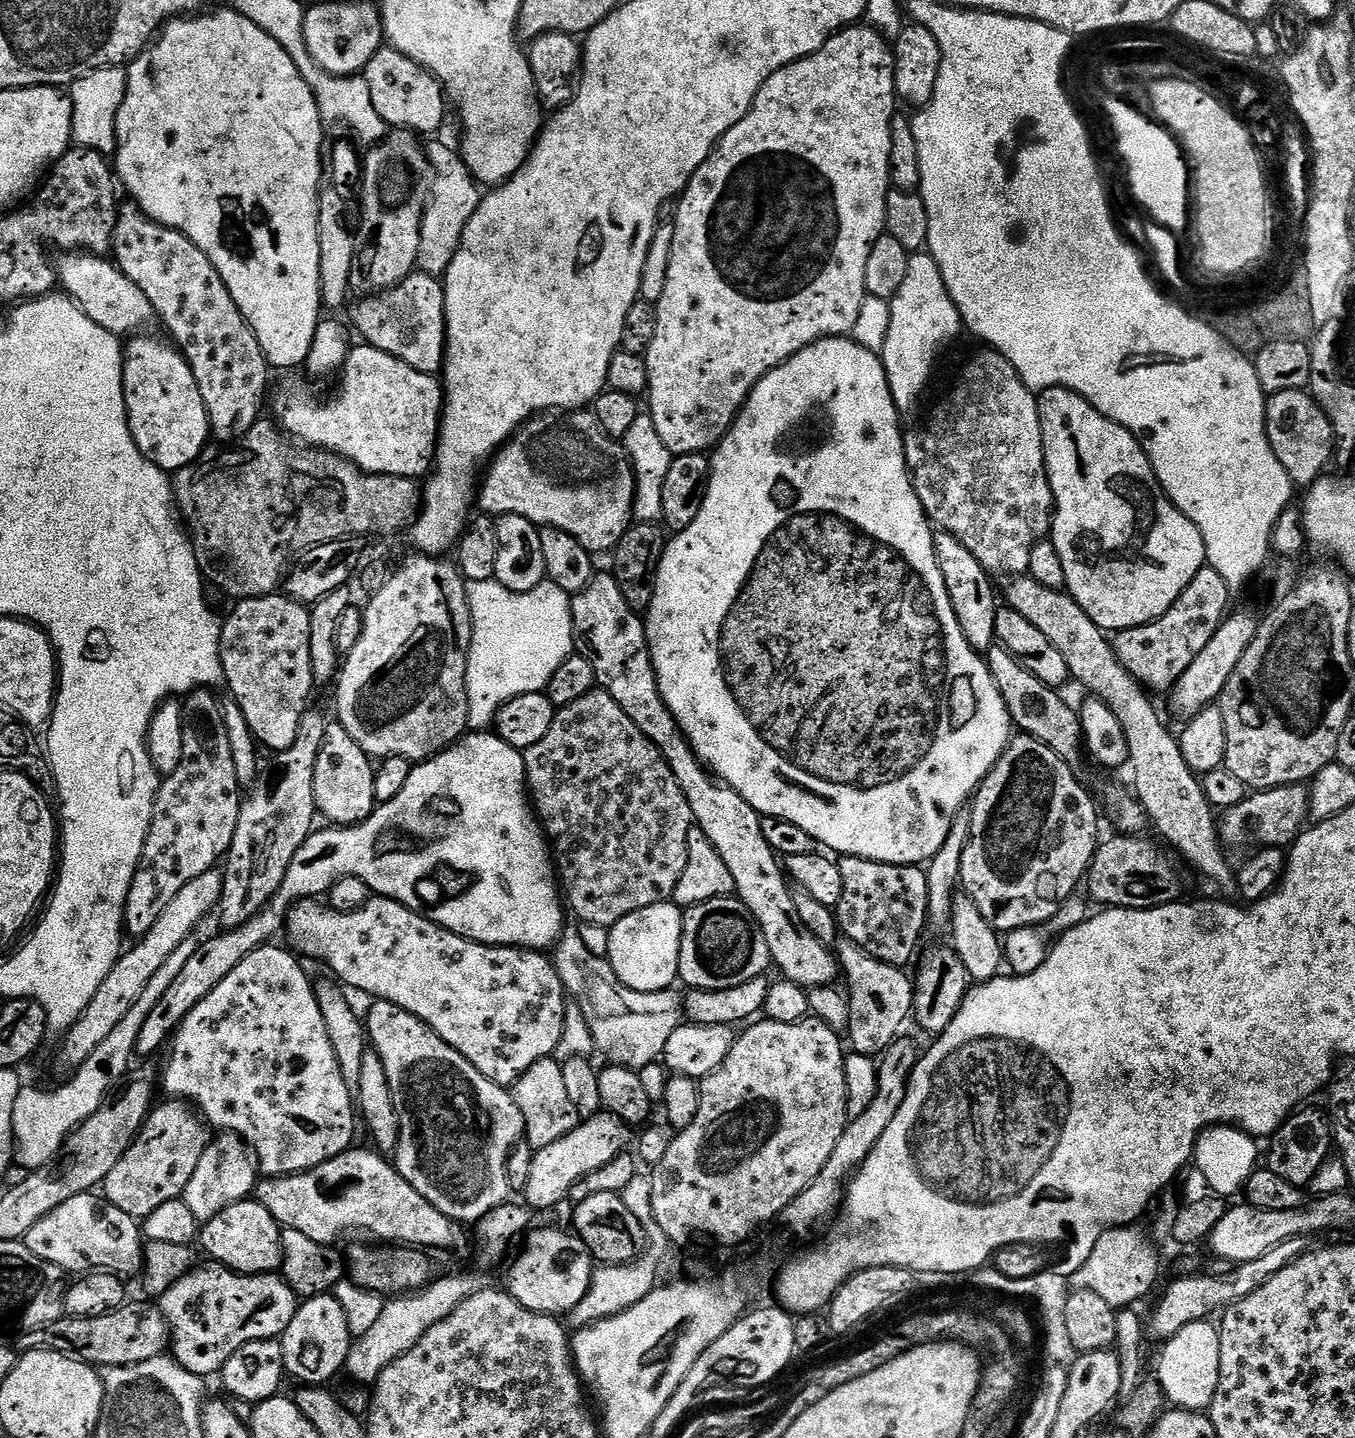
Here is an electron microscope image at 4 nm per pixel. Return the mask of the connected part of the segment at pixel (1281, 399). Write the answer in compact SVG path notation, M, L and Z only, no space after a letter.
M1286 390L1285 392L1273 392L1267 397L1268 409L1264 415L1268 425L1268 441L1282 466L1290 474L1293 485L1311 486L1320 479L1324 468L1334 456L1334 441L1332 438L1332 427L1328 421L1328 415L1316 404L1316 397L1304 390Z

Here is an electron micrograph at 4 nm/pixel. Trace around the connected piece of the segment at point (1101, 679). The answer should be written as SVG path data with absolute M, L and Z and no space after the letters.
M1027 574L1009 579L1007 584L1007 607L1033 624L1045 636L1046 642L1062 654L1069 677L1077 680L1085 688L1085 693L1103 701L1118 718L1122 734L1126 734L1128 764L1136 783L1134 796L1144 808L1151 827L1160 831L1159 839L1175 849L1191 867L1193 864L1210 883L1235 889L1236 873L1224 857L1226 848L1220 843L1218 816L1204 792L1201 777L1186 766L1179 739L1173 733L1171 736L1167 726L1160 721L1152 705L1153 697L1121 666L1113 641L1067 591L1042 586Z

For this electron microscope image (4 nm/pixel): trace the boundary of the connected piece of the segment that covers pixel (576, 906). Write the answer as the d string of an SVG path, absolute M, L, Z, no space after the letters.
M594 690L586 694L586 698L578 698L578 702L570 702L570 706L559 709L550 722L550 730L546 730L546 738L542 742L534 742L534 746L523 749L524 754L524 778L528 781L528 791L530 793L530 803L550 841L550 851L554 857L554 867L558 873L558 883L562 889L563 899L567 907L581 920L579 923L593 924L596 928L611 930L626 914L634 914L638 910L646 910L646 906L654 906L671 901L674 890L682 878L682 870L686 870L686 842L688 841L688 832L694 827L690 802L686 802L686 794L682 794L682 786L674 778L670 766L666 766L666 758L634 726L630 714L610 698L610 694L603 690Z

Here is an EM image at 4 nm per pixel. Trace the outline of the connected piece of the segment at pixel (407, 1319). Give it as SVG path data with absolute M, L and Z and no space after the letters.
M444 1276L433 1279L426 1288L411 1294L401 1294L385 1303L378 1322L366 1334L355 1337L348 1351L346 1372L360 1384L375 1385L376 1379L402 1354L410 1351L419 1340L442 1318L446 1318L463 1300L489 1287L490 1280L484 1276Z

